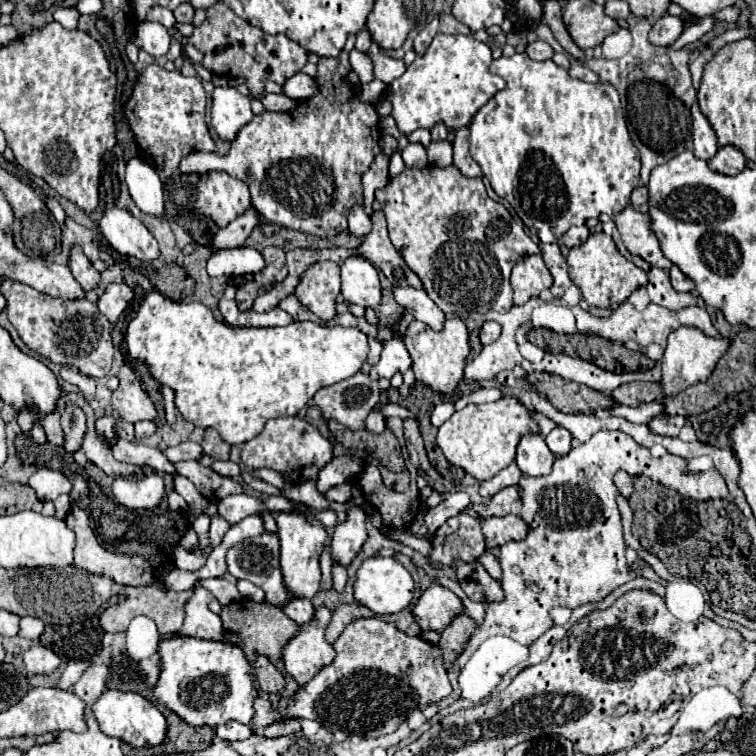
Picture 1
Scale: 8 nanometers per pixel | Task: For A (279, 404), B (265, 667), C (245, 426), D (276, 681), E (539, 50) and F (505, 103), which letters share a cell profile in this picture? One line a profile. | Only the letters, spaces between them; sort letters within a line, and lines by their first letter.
A C
B D
E
F

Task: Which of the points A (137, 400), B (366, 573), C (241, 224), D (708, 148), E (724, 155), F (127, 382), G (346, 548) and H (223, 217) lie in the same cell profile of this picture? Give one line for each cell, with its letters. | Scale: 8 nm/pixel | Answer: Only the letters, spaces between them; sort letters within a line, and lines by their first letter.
A F
B
C
D
E
G
H

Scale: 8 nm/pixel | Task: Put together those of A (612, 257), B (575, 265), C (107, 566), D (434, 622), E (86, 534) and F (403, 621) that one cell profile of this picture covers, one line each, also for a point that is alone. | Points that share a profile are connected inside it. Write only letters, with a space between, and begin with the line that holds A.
A B
C E
D
F

